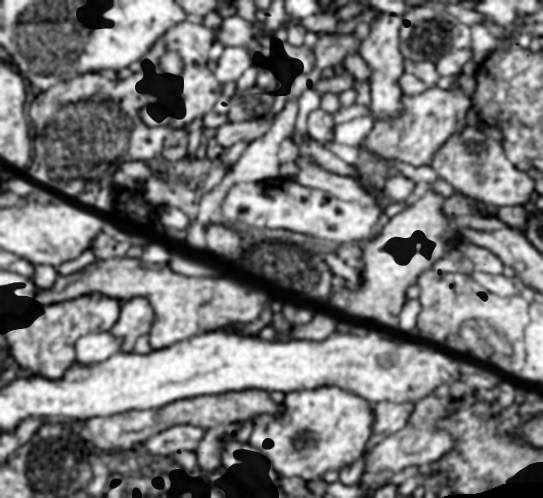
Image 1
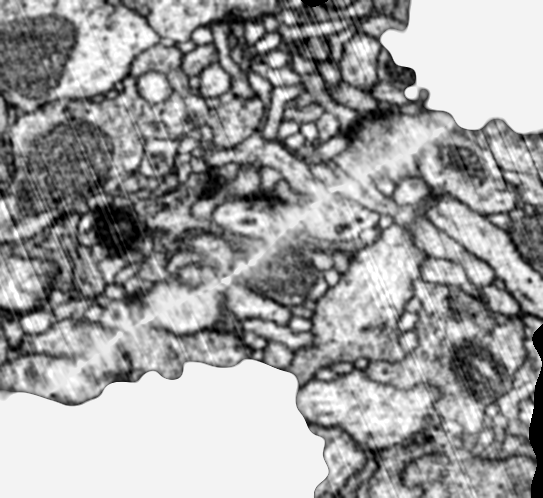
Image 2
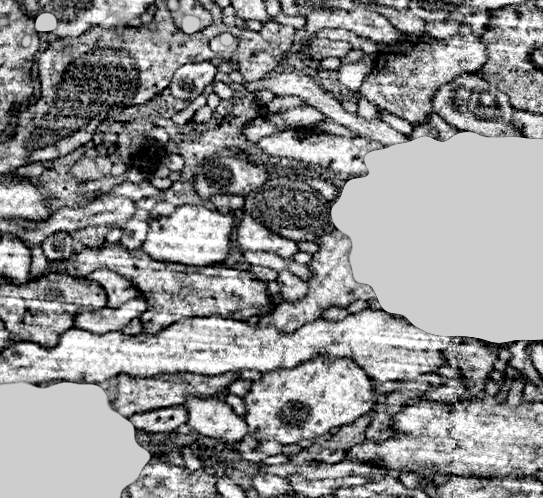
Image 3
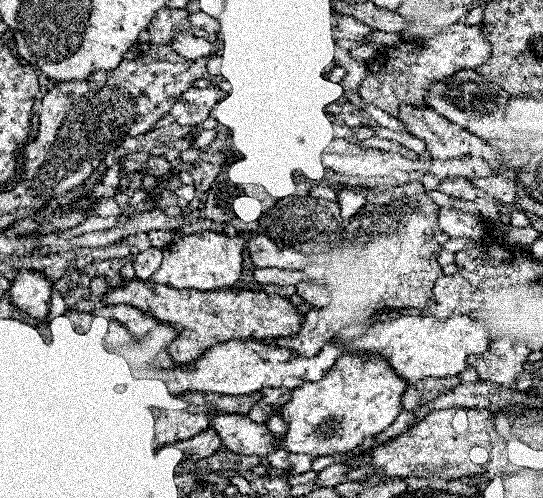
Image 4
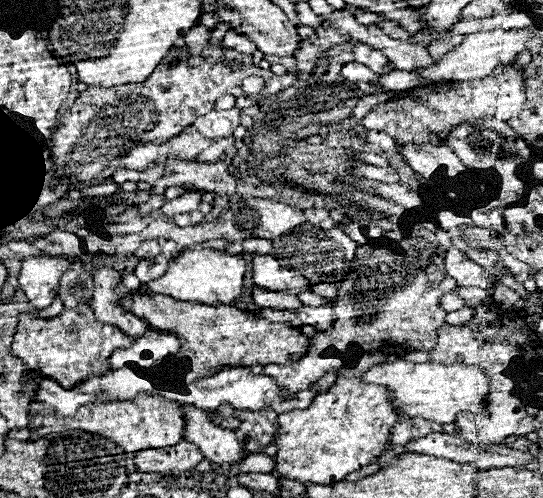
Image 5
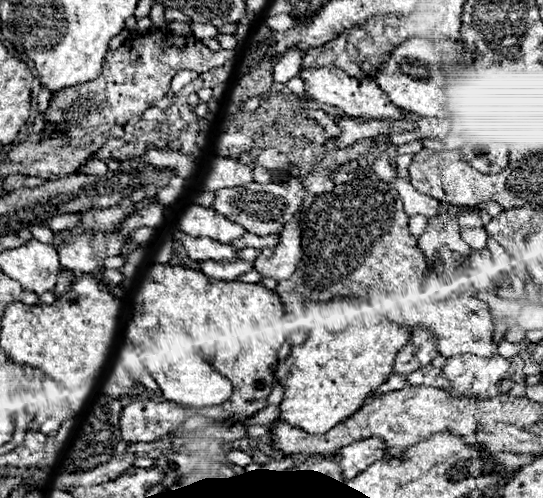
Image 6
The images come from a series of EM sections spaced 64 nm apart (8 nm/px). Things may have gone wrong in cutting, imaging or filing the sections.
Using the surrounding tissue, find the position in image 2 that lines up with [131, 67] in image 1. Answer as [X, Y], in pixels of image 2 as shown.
[113, 88]

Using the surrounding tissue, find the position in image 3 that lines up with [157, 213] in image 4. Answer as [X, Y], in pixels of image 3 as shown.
[145, 183]

